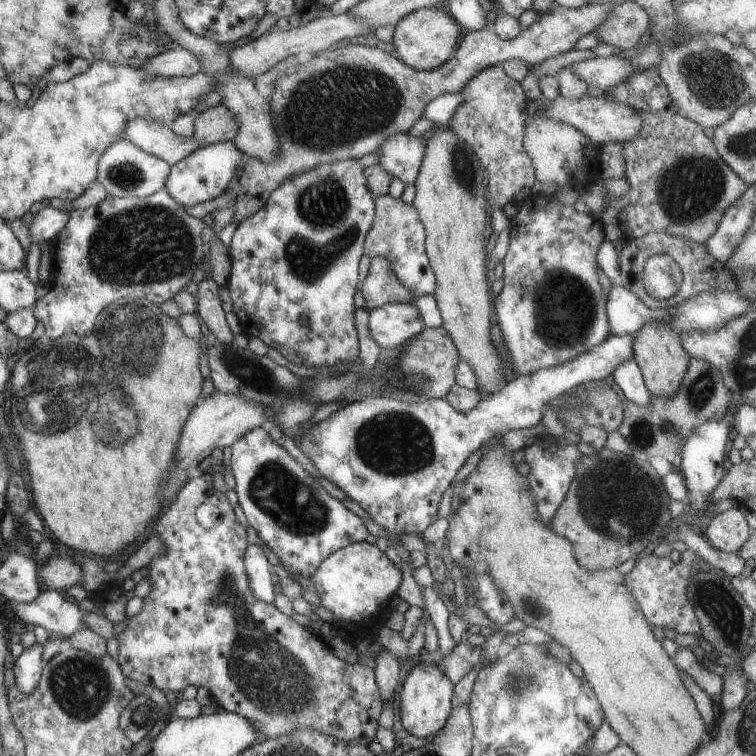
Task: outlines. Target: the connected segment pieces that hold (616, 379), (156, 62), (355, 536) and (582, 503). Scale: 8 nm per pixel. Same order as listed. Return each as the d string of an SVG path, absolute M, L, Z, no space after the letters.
M633 358L620 362L613 369L611 378L627 401L639 406L645 406L649 402L650 392L646 389L640 368Z
M174 47L147 59L138 69L158 77L186 77L200 70L200 62L188 50Z
M267 426L250 428L246 433L243 433L239 438L235 439L235 442L230 446L231 456L230 456L230 469L231 474L235 481L234 491L237 496L238 504L241 506L243 514L245 515L245 520L247 520L248 526L252 526L253 530L257 532L257 536L261 539L261 542L269 548L274 556L277 557L280 564L284 567L284 570L290 569L293 574L298 574L299 576L304 576L309 578L315 569L321 564L325 558L327 558L332 552L343 548L344 546L358 543L365 540L368 532L363 524L363 521L357 517L353 512L349 511L341 501L331 497L321 485L317 482L317 478L311 477L302 467L297 463L279 444L272 440L267 433Z
M605 447L596 454L581 455L568 491L549 520L550 529L571 543L575 560L584 569L613 569L628 558L636 559L658 542L672 518L668 509L671 500L659 480L660 476L644 457L616 453Z

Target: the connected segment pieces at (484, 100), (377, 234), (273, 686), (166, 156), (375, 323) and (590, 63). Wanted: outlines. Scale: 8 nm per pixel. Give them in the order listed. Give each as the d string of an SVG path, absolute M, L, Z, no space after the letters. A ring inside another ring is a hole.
M500 64L486 66L474 74L459 92L461 104L449 117L447 126L473 149L484 168L488 208L502 208L521 188L530 188L535 182L531 159L522 145L527 99L519 82L509 78Z
M388 194L377 197L374 205L375 214L365 235L362 252L369 258L387 259L399 282L415 297L432 295L436 287L436 278L425 252L424 226L419 220L415 207Z
M202 473L199 477L188 479L177 491L173 502L165 507L154 521L152 531L155 532L154 536L162 542L164 553L155 556L148 563L148 572L145 579L149 581L151 590L142 598L139 612L129 617L123 630L116 635L118 644L117 662L125 678L159 689L170 697L174 692L182 692L186 686L191 685L195 688L201 686L207 690L220 710L237 713L242 717L248 718L248 721L251 721L252 726L256 728L256 733L260 734L261 739L273 739L277 734L291 732L295 729L313 729L321 734L335 737L339 741L362 742L366 745L376 738L375 727L381 712L381 705L384 702L381 700L381 695L376 685L374 670L358 663L349 664L337 659L323 639L315 632L312 632L310 628L302 627L293 621L291 617L279 612L272 603L267 604L256 599L251 594L242 559L244 550L248 545L245 529L237 521L232 506L229 505L229 501L225 498L225 493L213 489L211 473Z
M136 116L124 126L124 138L146 153L163 159L167 164L190 155L200 144L192 137L175 135L169 128Z
M387 303L368 312L369 334L379 347L394 348L424 328L415 305Z
M617 55L595 56L573 63L570 67L572 73L583 80L589 88L595 88L600 92L639 72L627 59L619 58Z

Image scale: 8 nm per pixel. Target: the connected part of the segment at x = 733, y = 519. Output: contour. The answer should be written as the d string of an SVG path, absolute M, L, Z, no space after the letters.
M736 507L713 514L701 532L712 547L726 553L736 553L750 537L751 531L741 507Z

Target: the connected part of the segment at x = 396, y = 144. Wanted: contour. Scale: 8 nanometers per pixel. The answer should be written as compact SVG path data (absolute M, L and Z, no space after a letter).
M407 131L388 136L377 148L376 163L404 185L416 179L420 162L425 152L425 135L409 136Z

